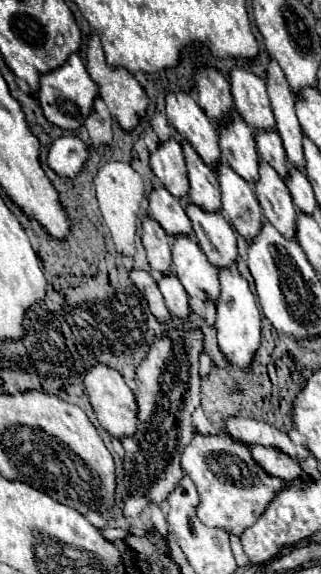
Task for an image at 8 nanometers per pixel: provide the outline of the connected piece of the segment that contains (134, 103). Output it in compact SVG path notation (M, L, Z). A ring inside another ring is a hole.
M90 34L88 38L88 48L86 48L86 70L90 74L90 78L96 82L96 86L100 88L100 98L106 102L108 110L112 116L116 116L118 124L124 128L124 130L132 130L138 126L140 118L146 114L146 106L148 106L148 98L146 98L146 92L142 90L142 86L134 80L134 76L126 70L126 68L112 68L106 64L104 60L104 50L102 50L102 44L100 44L100 38L98 34Z

